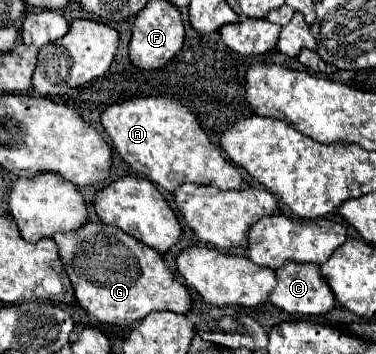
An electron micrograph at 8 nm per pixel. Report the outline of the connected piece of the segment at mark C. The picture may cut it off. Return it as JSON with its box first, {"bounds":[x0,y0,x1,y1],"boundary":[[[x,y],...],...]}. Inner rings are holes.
{"bounds":[270,262,336,316],"boundary":[[[286,262],[280,270],[276,270],[278,286],[270,296],[270,302],[290,314],[300,314],[300,316],[320,316],[330,312],[336,306],[334,294],[330,286],[326,284],[320,266],[316,264],[296,264],[296,262]]]}

